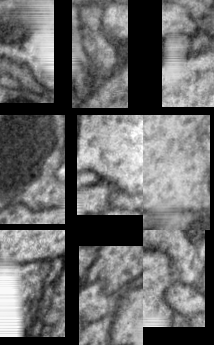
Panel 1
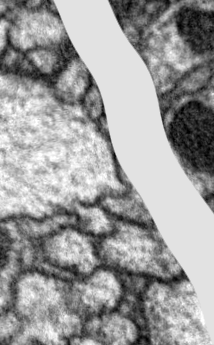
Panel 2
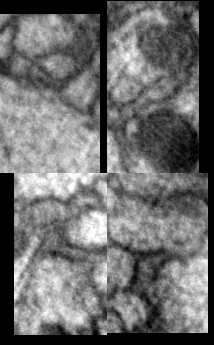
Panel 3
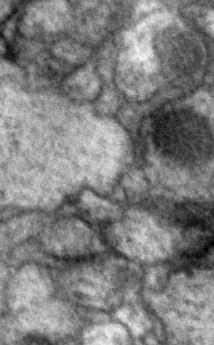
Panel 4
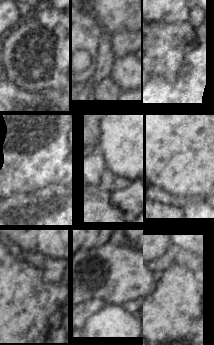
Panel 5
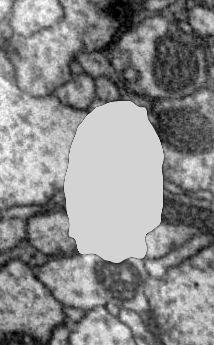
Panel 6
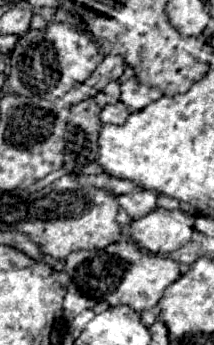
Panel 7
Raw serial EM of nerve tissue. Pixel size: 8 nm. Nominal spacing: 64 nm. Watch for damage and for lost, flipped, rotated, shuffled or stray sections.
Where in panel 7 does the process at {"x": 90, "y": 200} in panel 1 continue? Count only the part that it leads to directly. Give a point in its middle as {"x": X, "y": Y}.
{"x": 137, "y": 205}

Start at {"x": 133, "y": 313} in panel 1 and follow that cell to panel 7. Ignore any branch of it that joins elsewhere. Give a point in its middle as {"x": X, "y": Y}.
{"x": 195, "y": 308}

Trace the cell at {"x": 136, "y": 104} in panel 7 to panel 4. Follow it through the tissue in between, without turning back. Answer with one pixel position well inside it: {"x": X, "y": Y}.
{"x": 85, "y": 83}

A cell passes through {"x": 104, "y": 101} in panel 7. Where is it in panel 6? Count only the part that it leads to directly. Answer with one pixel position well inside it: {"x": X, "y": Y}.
{"x": 106, "y": 91}

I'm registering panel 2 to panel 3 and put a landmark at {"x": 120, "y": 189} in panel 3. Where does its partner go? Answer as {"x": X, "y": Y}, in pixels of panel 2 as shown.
{"x": 107, "y": 209}

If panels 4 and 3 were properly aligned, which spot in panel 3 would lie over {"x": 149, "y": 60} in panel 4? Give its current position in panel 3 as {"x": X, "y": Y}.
{"x": 134, "y": 60}

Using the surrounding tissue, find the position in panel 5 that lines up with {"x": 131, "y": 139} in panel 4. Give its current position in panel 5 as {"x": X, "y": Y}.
{"x": 94, "y": 130}

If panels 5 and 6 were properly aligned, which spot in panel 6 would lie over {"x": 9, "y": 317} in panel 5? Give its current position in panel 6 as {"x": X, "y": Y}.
{"x": 200, "y": 320}

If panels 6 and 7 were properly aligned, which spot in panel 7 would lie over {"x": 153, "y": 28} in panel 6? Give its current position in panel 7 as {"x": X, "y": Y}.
{"x": 60, "y": 28}

